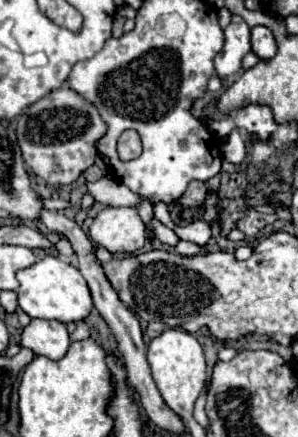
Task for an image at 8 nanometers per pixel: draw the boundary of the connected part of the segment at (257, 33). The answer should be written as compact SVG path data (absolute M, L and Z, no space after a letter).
M264 26L252 28L252 52L260 60L268 60L276 54L276 42L274 42L274 36L268 28L264 28Z

